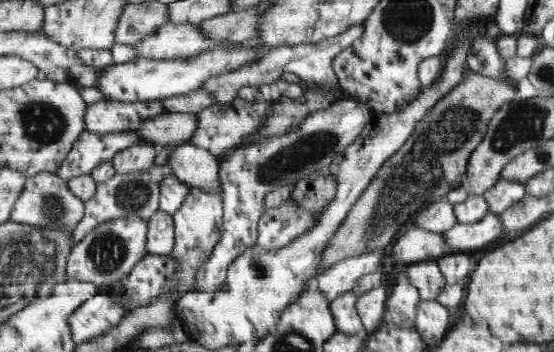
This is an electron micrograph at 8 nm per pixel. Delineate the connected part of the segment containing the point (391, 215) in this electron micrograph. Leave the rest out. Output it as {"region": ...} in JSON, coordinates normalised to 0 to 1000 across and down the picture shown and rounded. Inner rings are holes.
{"region":[[[847,205],[832,239],[751,355],[738,401],[695,460],[585,713],[572,784],[626,733],[702,705],[722,659],[745,645],[747,619],[760,597],[798,574],[814,540],[830,534],[843,511],[850,438],[877,392],[890,330],[928,290],[935,267],[931,244]]]}

